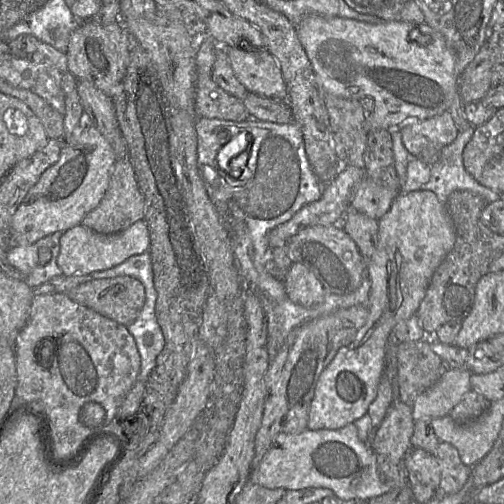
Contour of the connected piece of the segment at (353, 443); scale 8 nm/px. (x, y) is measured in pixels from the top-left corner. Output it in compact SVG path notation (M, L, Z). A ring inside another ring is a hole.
M355 424L337 430L309 430L279 435L250 472L249 480L269 489L328 488L342 500L358 503L389 490L369 442L361 441Z

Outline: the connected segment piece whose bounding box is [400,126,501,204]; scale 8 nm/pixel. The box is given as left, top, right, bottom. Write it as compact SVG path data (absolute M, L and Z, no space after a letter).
M474 126L461 129L456 139L441 149L439 159L432 165L421 161L416 156L412 156L407 165L406 180L400 188L400 193L408 193L413 190L430 190L438 196L443 204L446 203L449 194L455 190L471 191L481 196L487 203L492 203L501 198L500 194L476 181L464 168L462 154L474 134L474 129Z

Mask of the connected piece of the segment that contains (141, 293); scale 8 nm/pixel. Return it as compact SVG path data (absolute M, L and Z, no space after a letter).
M115 276L82 283L66 295L73 301L125 326L138 317L146 300L145 287L132 276Z

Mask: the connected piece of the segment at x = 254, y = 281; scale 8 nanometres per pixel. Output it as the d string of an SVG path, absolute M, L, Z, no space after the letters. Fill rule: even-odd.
M251 116L241 122L198 119L195 131L199 172L210 199L230 232L236 265L245 281L245 288L256 292L261 300L267 316L266 347L270 359L281 350L290 332L301 324L343 308L356 305L368 308L370 280L367 275L354 292L347 295L326 292L318 306L305 308L293 303L283 282L266 270L265 264L272 252L268 243L269 232L290 220L304 205L319 200L323 192L324 185L309 163L300 127L295 122L279 124ZM236 136L242 136L243 149L239 150L239 167L236 158L229 169L219 161L219 154L221 148Z

